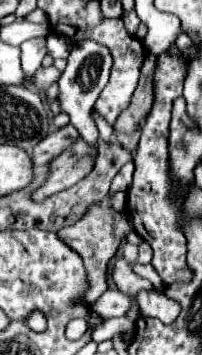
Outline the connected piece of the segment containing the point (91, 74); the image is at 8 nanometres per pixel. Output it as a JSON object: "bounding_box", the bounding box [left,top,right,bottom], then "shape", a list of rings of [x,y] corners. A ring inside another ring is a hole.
{"bounding_box":[59,40,111,146],"shape":[[[91,40],[85,44],[77,44],[77,48],[71,50],[69,58],[67,58],[67,68],[59,78],[59,102],[61,102],[61,110],[65,110],[71,118],[71,124],[77,128],[79,136],[95,146],[99,142],[99,130],[95,126],[95,120],[91,116],[93,104],[99,98],[101,90],[105,88],[107,80],[109,80],[109,70],[111,70],[111,56],[107,48],[101,48],[101,44],[93,44]]]}

